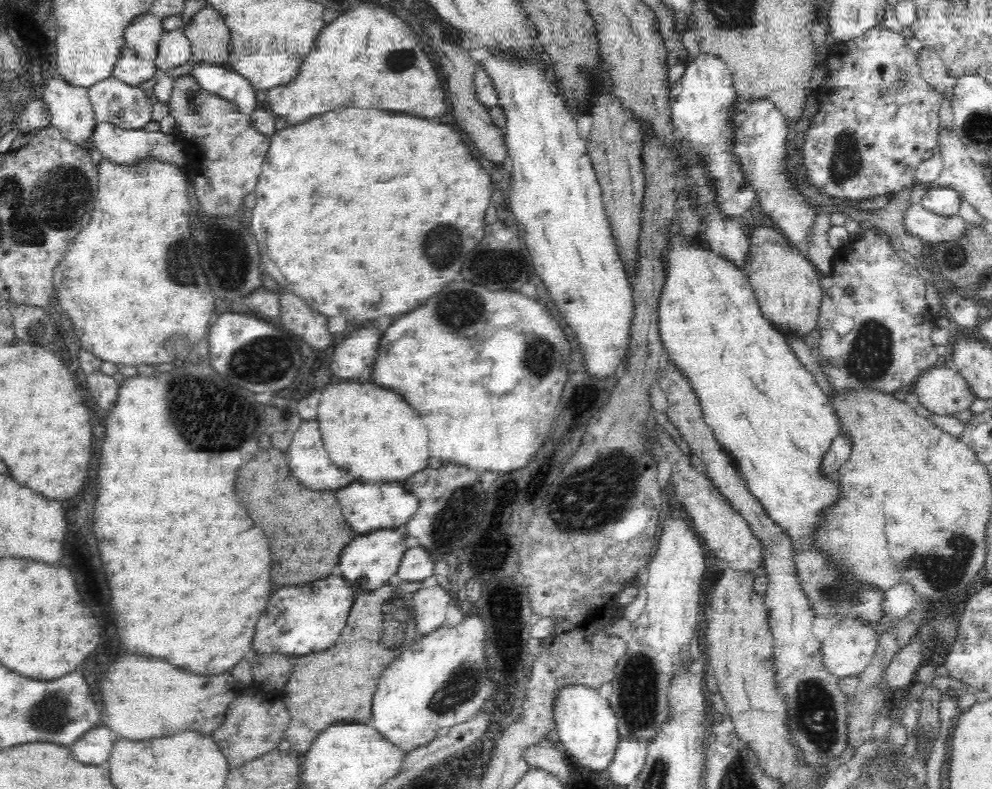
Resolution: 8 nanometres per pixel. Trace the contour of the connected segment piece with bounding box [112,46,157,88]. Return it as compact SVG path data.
M124 46L124 48L122 48L122 58L120 58L118 64L114 66L112 76L116 78L116 80L126 84L126 86L140 88L140 86L144 86L148 80L154 79L156 75L157 70L155 63L136 58L132 50Z

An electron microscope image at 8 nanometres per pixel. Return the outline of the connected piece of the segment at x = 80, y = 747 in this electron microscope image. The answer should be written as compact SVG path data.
M100 724L68 746L72 759L85 766L103 766L112 752L114 734L106 726Z

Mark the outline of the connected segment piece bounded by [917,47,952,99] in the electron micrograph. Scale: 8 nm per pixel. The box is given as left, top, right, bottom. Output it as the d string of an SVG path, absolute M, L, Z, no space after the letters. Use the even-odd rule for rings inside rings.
M928 47L920 50L917 59L922 80L924 80L934 92L937 92L942 99L945 96L949 99L952 82L943 67L942 61Z

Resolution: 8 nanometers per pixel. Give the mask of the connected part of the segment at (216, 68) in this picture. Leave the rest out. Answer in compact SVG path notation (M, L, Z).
M196 61L190 69L191 76L206 92L217 96L235 107L235 110L251 116L258 106L256 89L247 78L231 70L227 65L215 65L210 61Z

